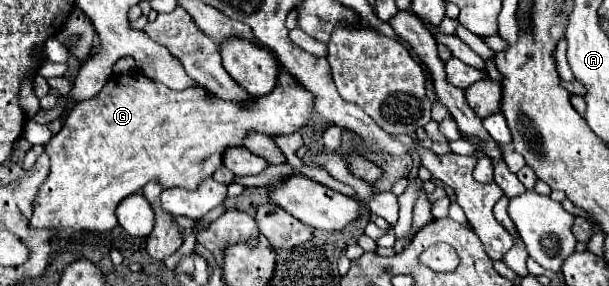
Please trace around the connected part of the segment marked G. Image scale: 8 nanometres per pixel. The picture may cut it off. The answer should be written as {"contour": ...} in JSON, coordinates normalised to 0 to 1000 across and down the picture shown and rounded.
{"contour":[[[466,238],[460,245],[443,329],[433,329],[430,343],[414,336],[401,371],[391,357],[371,357],[322,287],[292,322],[240,273],[233,252],[184,266],[164,329],[148,350],[135,350],[118,378],[102,455],[76,503],[76,538],[82,545],[85,580],[82,615],[66,650],[49,790],[89,797],[99,832],[118,832],[128,804],[184,804],[194,783],[194,713],[207,685],[233,664],[240,636],[263,629],[269,657],[302,650],[309,664],[322,664],[328,636],[348,622],[348,608],[365,587],[368,524],[378,510],[397,510],[407,462],[440,476],[479,469],[512,427],[512,392],[516,329],[493,301],[493,287]]]}

